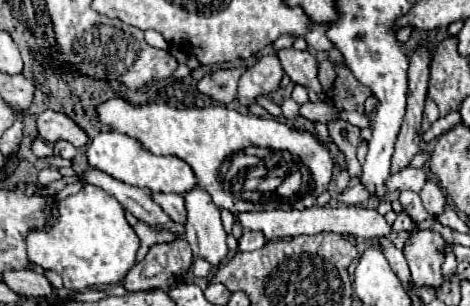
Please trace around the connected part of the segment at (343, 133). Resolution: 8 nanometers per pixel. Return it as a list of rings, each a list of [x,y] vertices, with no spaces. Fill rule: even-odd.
[[[334,120],[328,124],[328,130],[330,130],[330,136],[332,140],[338,144],[338,148],[344,152],[346,156],[346,162],[348,162],[348,172],[350,176],[360,176],[362,174],[362,168],[360,168],[360,162],[356,160],[356,148],[358,148],[358,142],[362,142],[362,136],[360,136],[360,130],[344,120]]]

